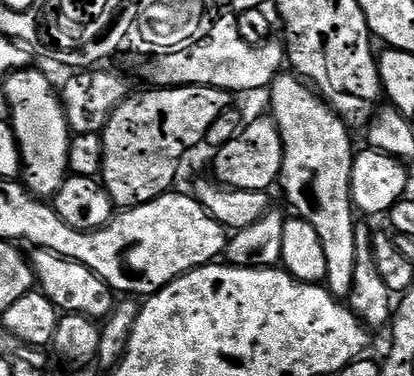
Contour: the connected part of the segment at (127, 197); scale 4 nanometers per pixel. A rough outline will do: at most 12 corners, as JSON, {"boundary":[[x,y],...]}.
{"boundary":[[148,88],[102,131],[113,207],[175,187],[229,91]]}

